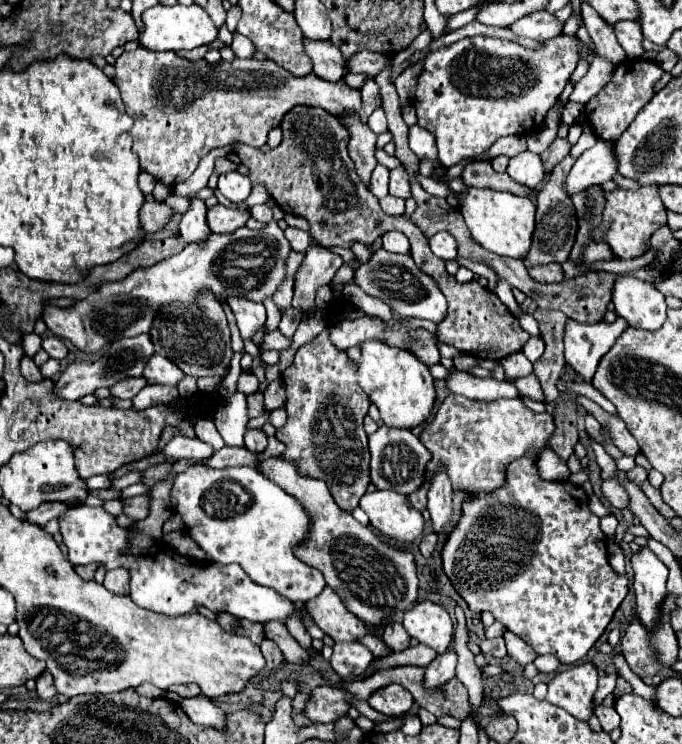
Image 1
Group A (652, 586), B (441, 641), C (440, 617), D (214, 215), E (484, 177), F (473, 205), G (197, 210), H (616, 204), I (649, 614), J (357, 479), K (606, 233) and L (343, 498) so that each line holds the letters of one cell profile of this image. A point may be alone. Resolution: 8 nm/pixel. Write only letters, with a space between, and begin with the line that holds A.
A I
B C
D
E
F
G
H K
J L

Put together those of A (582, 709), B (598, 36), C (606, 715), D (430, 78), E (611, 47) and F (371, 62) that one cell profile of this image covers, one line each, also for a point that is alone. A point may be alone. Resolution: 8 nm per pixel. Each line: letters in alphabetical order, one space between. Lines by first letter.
A
B E
C
D
F

